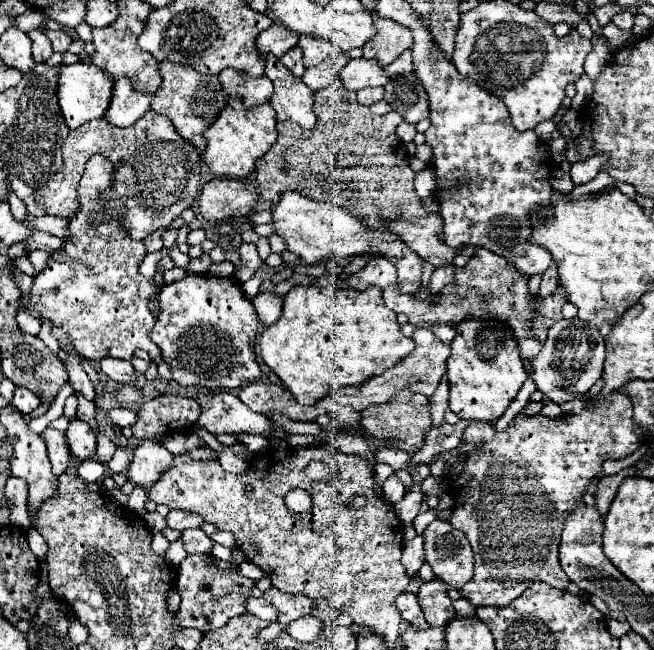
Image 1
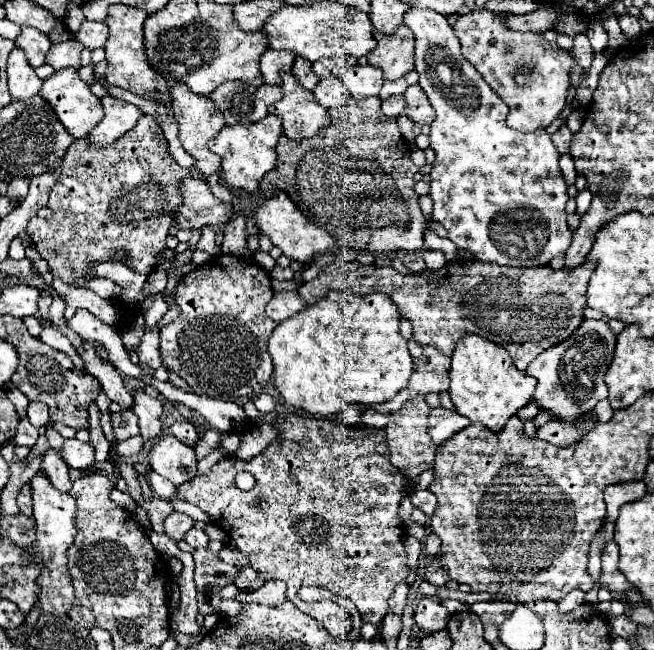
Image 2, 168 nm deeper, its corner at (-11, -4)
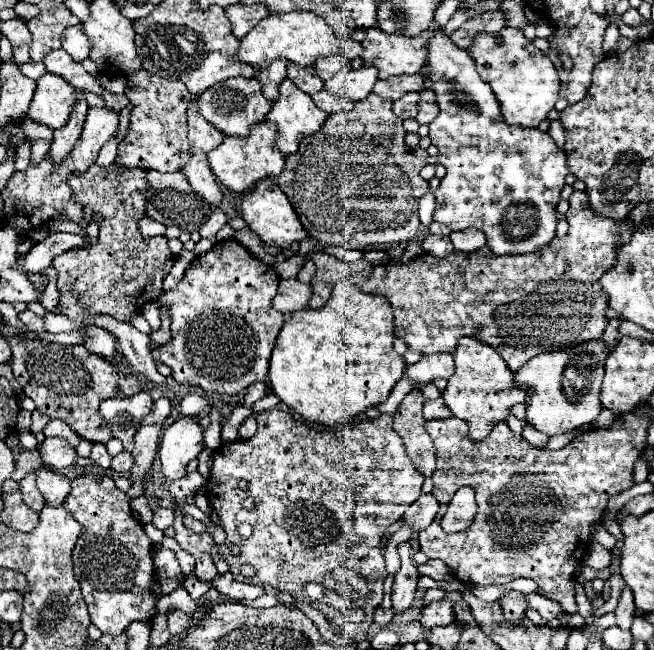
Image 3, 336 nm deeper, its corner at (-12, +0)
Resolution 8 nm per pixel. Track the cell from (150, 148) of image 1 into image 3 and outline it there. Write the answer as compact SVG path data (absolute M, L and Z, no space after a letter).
M118 163L110 167L92 165L84 175L72 175L68 179L68 185L80 205L104 215L104 223L100 225L98 245L66 251L52 261L58 275L60 309L68 319L76 321L82 327L94 327L94 323L88 321L88 315L110 315L116 321L130 323L130 319L140 313L144 303L160 297L164 291L162 281L174 265L174 255L168 249L168 239L162 235L150 237L146 241L138 229L138 219L146 215L144 171L126 169Z

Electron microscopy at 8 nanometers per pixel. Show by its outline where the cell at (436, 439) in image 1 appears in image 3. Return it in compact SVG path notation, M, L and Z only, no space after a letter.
M442 397L424 403L424 419L446 419L446 417L452 417L452 413L448 411Z

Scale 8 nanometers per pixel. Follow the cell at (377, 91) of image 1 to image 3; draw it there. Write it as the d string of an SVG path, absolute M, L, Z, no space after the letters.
M408 93L408 95L400 97L398 101L394 101L394 113L400 119L414 117L418 113L418 103L420 103L420 93Z

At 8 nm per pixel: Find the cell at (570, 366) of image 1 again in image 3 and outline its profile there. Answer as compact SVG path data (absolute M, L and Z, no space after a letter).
M598 339L596 343L582 343L580 347L570 347L564 351L540 353L522 365L514 373L514 381L530 391L530 403L524 399L526 423L548 435L560 435L592 423L602 411L600 383L604 377L604 361L606 347Z

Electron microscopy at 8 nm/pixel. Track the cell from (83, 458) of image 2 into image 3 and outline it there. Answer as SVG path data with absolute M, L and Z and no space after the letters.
M46 437L40 445L38 445L38 451L40 451L40 457L42 457L42 463L50 469L66 469L74 463L74 459L78 457L76 455L76 449L70 447L64 439L60 437Z

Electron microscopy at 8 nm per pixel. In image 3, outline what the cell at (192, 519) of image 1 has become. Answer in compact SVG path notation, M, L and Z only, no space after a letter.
M158 507L154 511L154 519L152 519L152 525L160 531L166 531L174 521L174 509L164 509L164 507Z

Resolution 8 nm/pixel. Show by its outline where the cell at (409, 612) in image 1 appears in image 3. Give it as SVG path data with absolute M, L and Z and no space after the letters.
M442 599L442 601L436 601L428 607L424 607L422 615L420 615L420 623L426 629L450 625L452 621L454 621L454 609L452 609L452 603L448 599Z

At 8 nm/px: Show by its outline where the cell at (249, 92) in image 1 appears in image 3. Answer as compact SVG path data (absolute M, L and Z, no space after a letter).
M234 77L234 79L222 81L222 83L216 83L210 89L206 89L204 93L200 93L196 97L196 101L198 101L198 113L208 123L212 123L222 135L240 135L240 137L248 137L252 127L262 123L272 107L272 103L268 103L268 99L264 99L262 87L254 77L252 79Z

